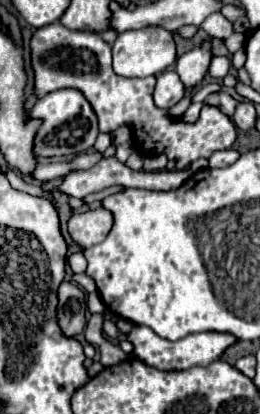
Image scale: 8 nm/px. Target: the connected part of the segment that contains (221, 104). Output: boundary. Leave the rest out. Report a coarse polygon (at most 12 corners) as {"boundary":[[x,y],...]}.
{"boundary":[[224,90],[210,94],[204,102],[232,116],[238,100]]}

